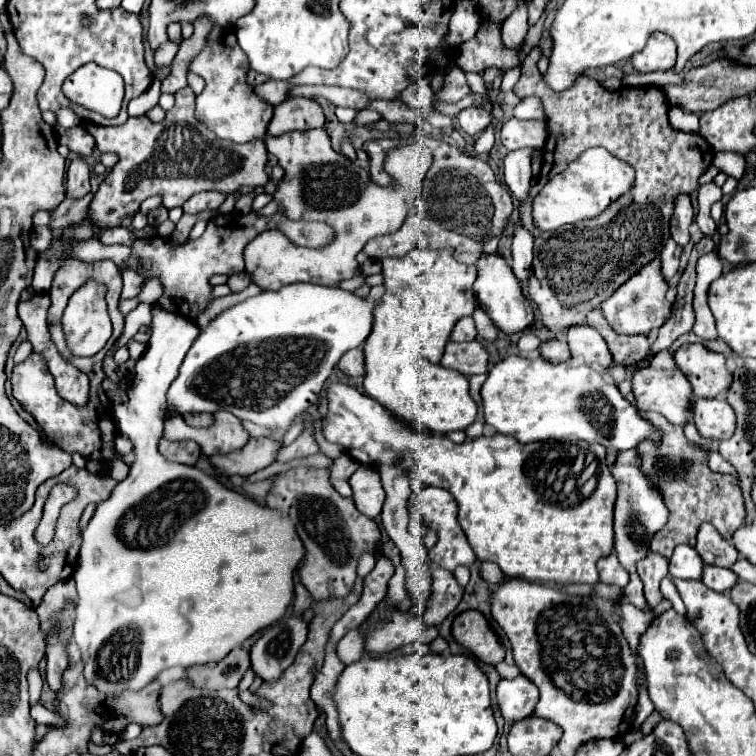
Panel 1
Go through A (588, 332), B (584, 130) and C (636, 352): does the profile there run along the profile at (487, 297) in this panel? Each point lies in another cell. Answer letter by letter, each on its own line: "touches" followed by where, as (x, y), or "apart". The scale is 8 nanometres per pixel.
A: apart
B: touches (534, 306)
C: apart

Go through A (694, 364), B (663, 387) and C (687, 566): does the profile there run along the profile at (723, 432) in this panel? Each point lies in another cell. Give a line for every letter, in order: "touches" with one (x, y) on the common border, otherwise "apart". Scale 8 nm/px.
A: touches (708, 398)
B: touches (691, 408)
C: apart

